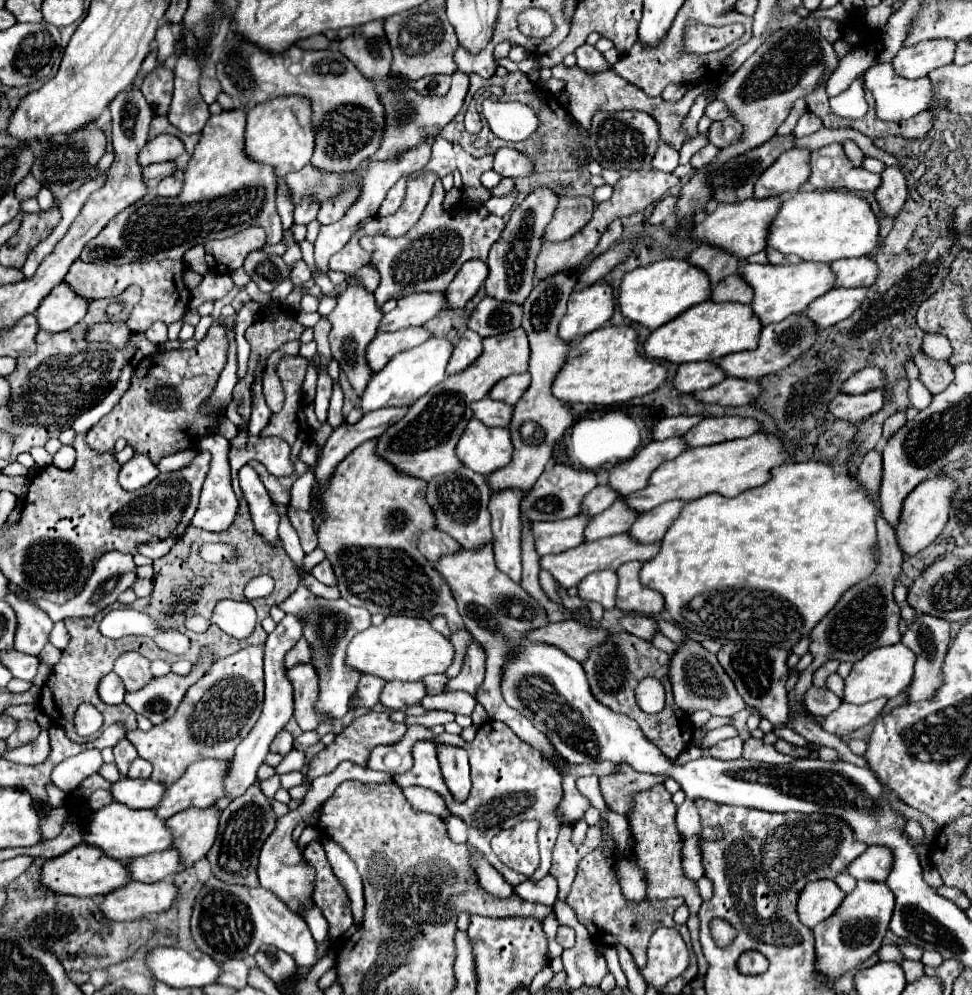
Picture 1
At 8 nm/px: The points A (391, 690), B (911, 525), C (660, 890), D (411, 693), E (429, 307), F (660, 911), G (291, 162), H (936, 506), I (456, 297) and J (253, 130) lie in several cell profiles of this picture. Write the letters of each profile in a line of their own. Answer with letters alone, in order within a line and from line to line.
A D
B H
C
E
F
G J
I

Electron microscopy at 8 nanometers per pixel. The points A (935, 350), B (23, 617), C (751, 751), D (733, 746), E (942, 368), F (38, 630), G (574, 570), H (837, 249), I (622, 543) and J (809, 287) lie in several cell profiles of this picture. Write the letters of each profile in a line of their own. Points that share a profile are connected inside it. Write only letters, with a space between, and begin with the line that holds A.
A
B F
C
D
E
G I
H
J

